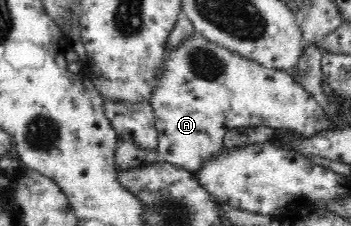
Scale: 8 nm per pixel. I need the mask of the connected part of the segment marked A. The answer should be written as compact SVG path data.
M194 32L187 41L183 41L177 49L171 49L167 51L167 59L165 59L165 71L163 75L159 77L159 87L153 91L151 95L151 105L156 119L157 128L157 152L159 153L160 160L163 162L169 162L173 165L181 166L189 171L195 173L210 157L213 157L224 146L224 137L230 129L238 127L272 127L273 129L284 128L285 130L293 130L299 132L302 136L310 138L316 133L335 129L333 124L329 121L327 114L323 107L317 103L317 101L307 92L299 82L296 82L292 75L287 72L279 71L278 69L269 69L259 65L256 61L245 59L236 53L231 53L228 49L205 39L200 33Z

